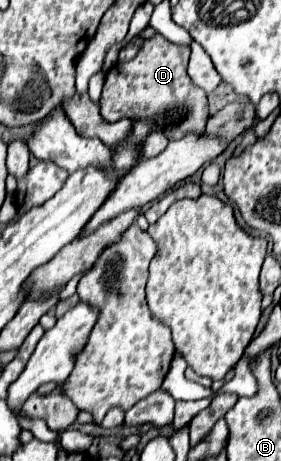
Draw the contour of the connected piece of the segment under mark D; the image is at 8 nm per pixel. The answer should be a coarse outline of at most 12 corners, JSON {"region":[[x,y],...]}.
{"region":[[156,34],[104,82],[100,114],[148,120],[188,104],[168,128],[204,132],[208,98],[186,74],[188,46]]}

